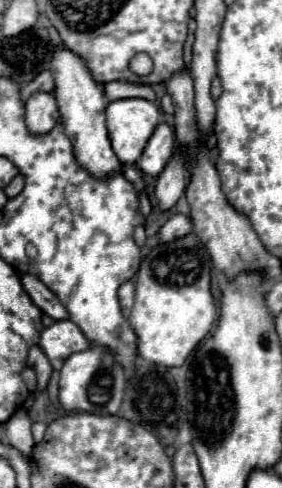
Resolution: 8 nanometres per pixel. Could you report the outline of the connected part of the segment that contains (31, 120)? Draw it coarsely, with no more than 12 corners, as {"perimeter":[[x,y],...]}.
{"perimeter":[[50,92],[26,100],[26,124],[32,134],[50,132],[60,120]]}

